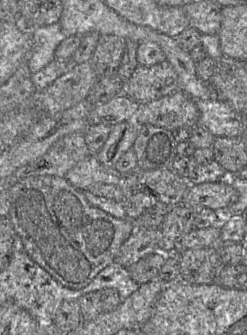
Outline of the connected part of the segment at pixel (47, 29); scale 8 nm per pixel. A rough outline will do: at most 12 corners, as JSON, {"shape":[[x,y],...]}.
{"shape":[[59,23],[30,29],[26,60],[35,73],[66,38]]}

